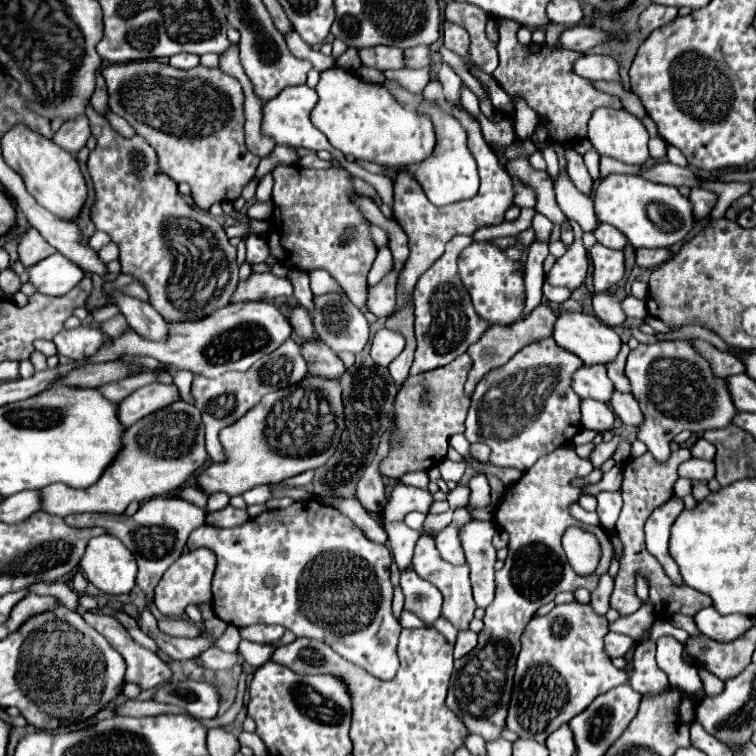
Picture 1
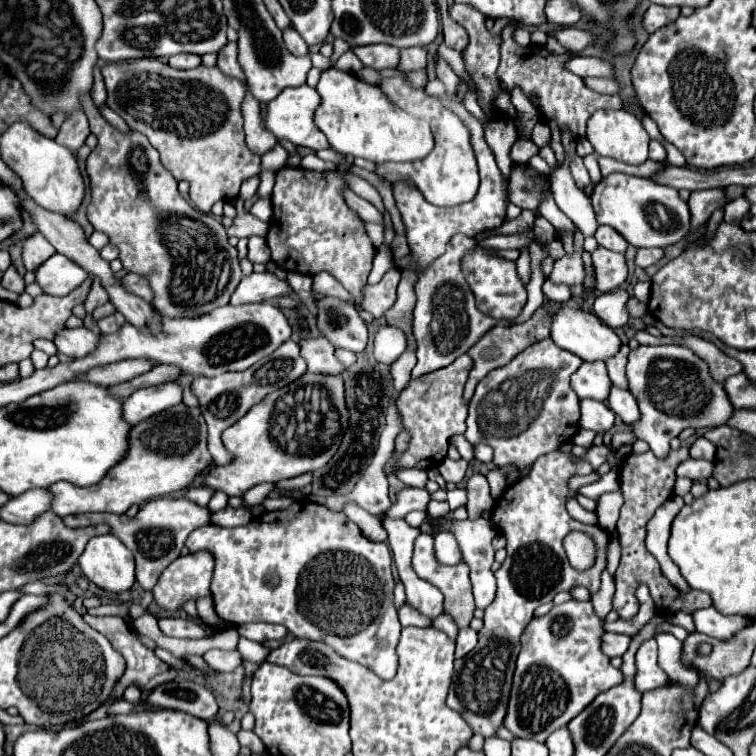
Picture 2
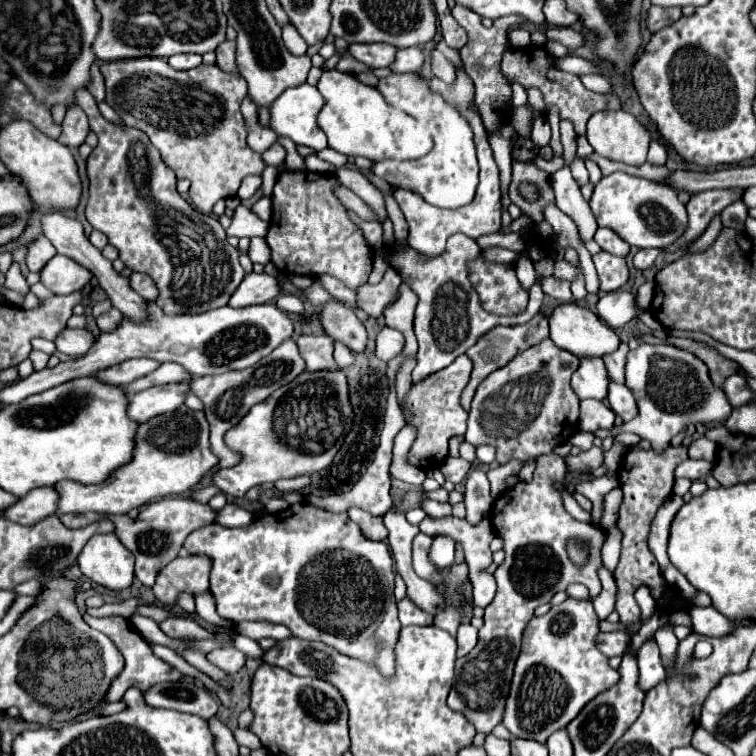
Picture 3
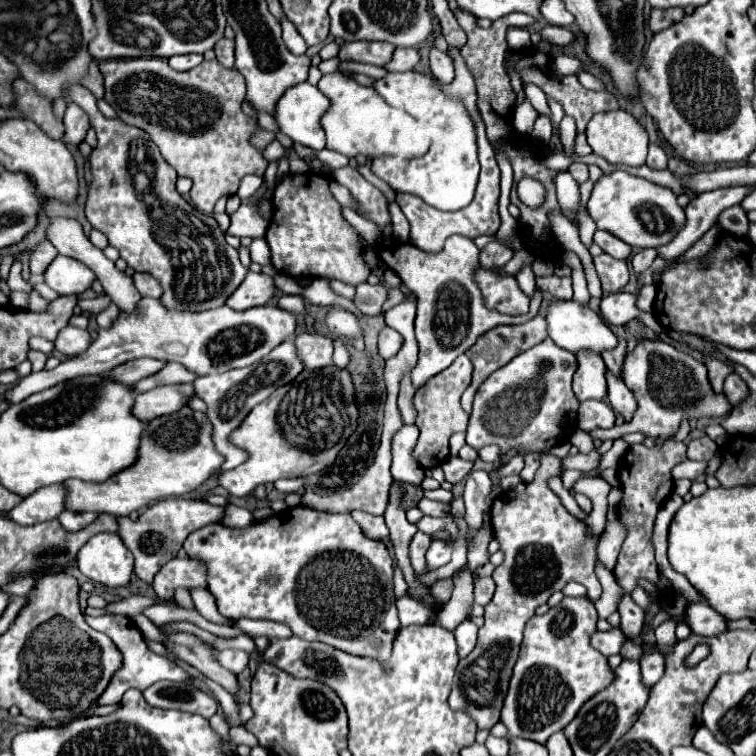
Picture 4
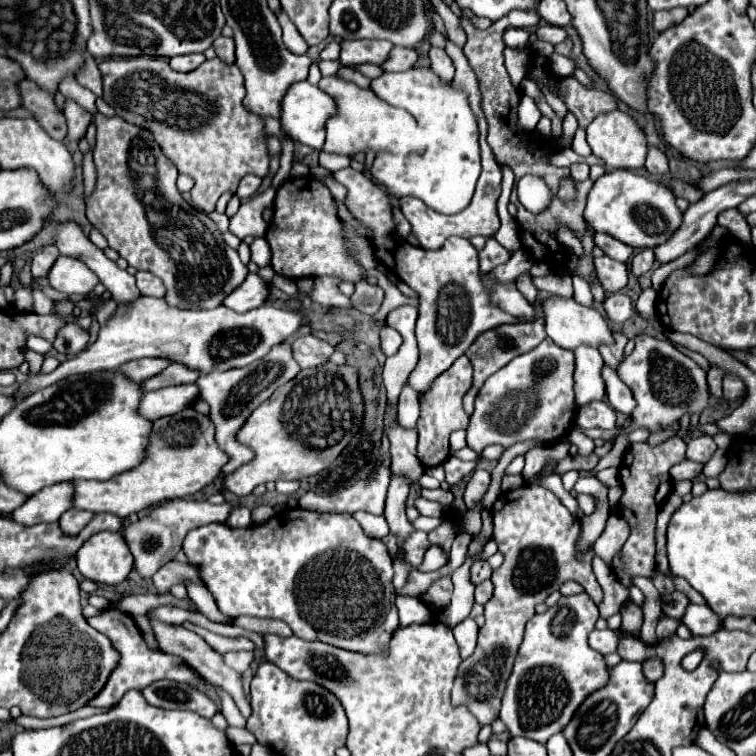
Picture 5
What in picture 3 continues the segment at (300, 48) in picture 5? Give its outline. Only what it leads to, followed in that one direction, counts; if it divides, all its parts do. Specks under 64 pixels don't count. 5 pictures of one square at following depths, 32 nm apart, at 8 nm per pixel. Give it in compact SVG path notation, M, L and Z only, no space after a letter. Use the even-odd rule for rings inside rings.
M286 24L284 28L284 44L286 44L286 48L294 54L294 56L302 56L302 54L306 54L306 50L308 50L308 44L304 42L304 38L296 32L296 28L292 26L292 24Z

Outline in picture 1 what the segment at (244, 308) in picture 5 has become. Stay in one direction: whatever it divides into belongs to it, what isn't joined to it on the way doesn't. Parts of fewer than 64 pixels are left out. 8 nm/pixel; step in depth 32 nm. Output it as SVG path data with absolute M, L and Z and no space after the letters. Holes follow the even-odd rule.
M272 272L250 274L246 282L238 284L232 302L240 300L272 300L272 298L292 298L292 282L288 278L278 278Z

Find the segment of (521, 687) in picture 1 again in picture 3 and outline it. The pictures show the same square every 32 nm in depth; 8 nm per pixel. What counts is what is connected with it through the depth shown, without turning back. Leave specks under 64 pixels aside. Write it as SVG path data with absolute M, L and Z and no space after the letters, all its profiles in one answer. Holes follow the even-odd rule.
M568 598L566 602L552 606L548 614L534 616L528 622L522 636L522 652L516 660L510 696L506 700L506 710L504 710L504 720L502 720L502 724L512 732L512 736L532 738L544 744L552 732L566 728L568 722L574 720L594 696L608 690L620 680L618 670L614 670L608 664L608 658L596 646L598 634L600 634L600 620L590 600ZM648 640L640 650L638 650L638 684L640 690L652 690L660 682L666 680L666 670L660 664L660 654L658 654L658 644L654 640Z

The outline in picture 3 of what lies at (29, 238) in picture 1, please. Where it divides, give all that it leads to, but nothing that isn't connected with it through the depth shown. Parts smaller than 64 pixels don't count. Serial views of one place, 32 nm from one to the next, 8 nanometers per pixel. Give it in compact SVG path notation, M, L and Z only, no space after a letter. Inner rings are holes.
M38 236L34 242L28 244L28 252L26 252L28 270L30 272L40 272L42 264L46 264L54 254L56 254L54 246L44 236Z

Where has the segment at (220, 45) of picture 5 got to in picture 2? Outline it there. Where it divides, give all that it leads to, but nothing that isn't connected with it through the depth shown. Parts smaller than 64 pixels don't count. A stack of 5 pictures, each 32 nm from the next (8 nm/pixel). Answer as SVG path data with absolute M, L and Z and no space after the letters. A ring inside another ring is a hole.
M228 42L224 52L218 54L218 68L224 72L224 74L230 74L238 80L242 80L246 84L246 76L238 64L238 48L236 48L236 42Z

